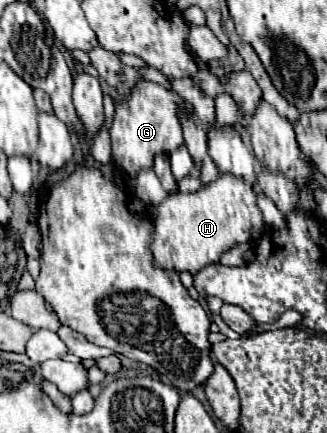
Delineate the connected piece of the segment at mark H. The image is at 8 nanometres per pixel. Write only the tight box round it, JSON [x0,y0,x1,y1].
[150,173,265,275]

